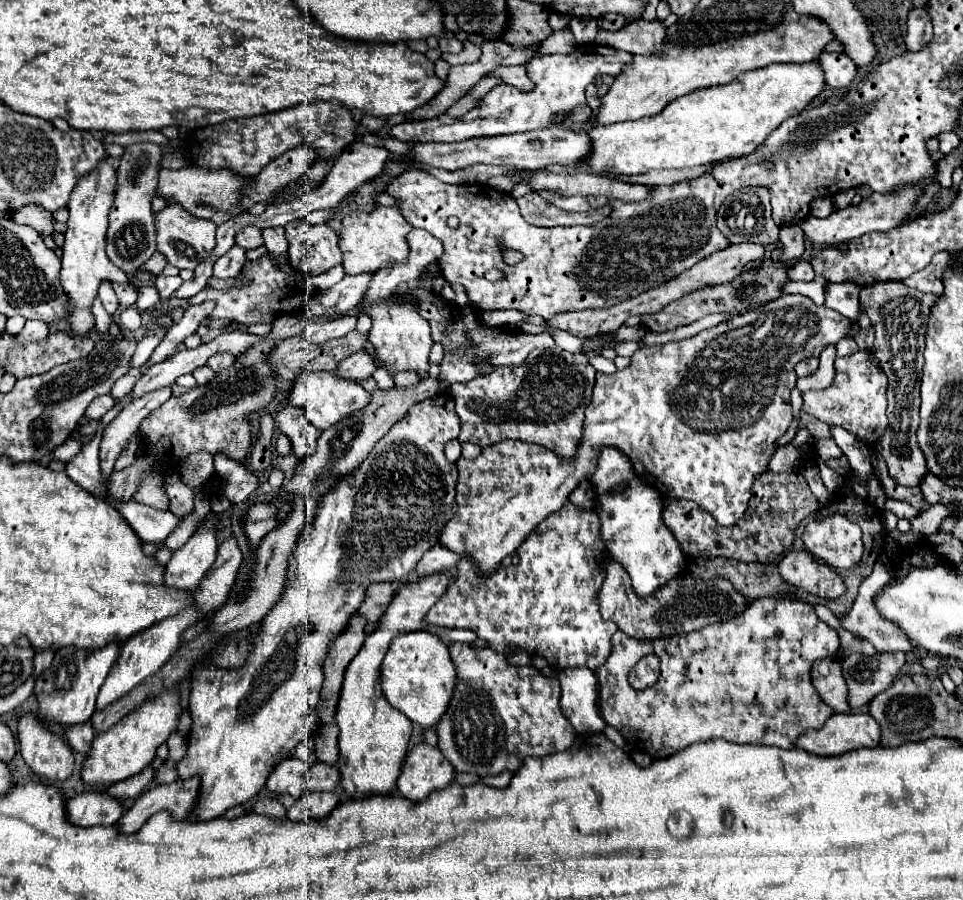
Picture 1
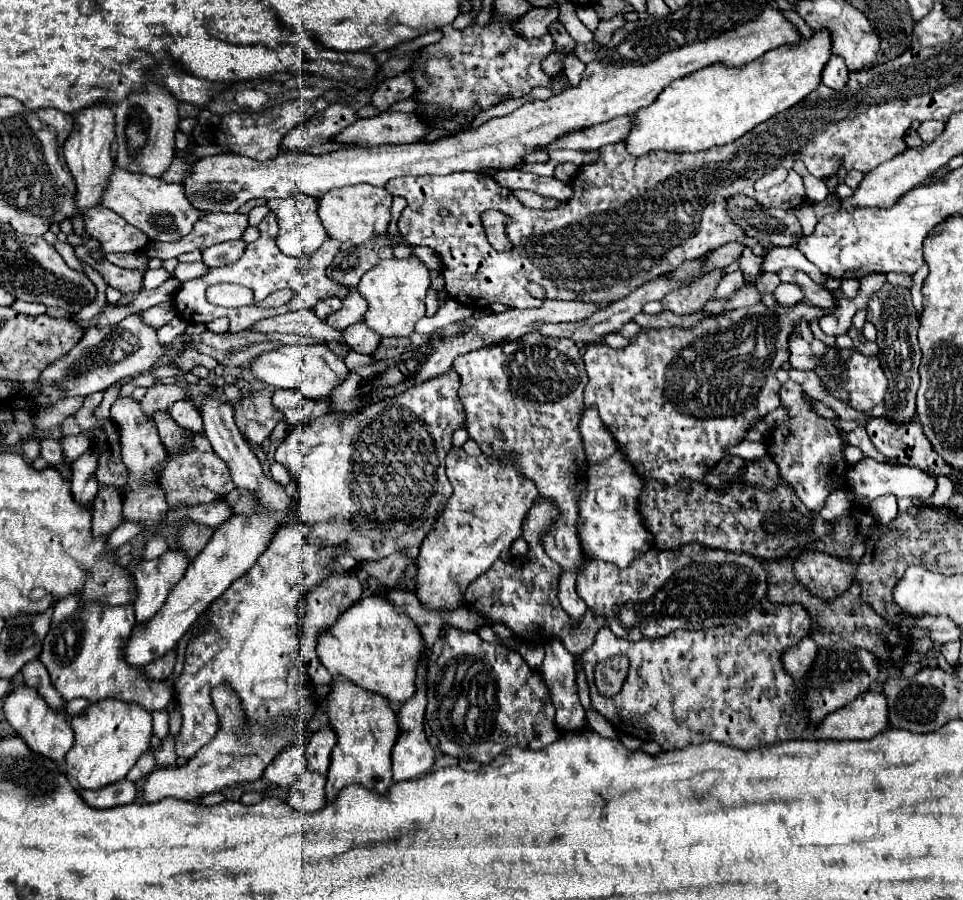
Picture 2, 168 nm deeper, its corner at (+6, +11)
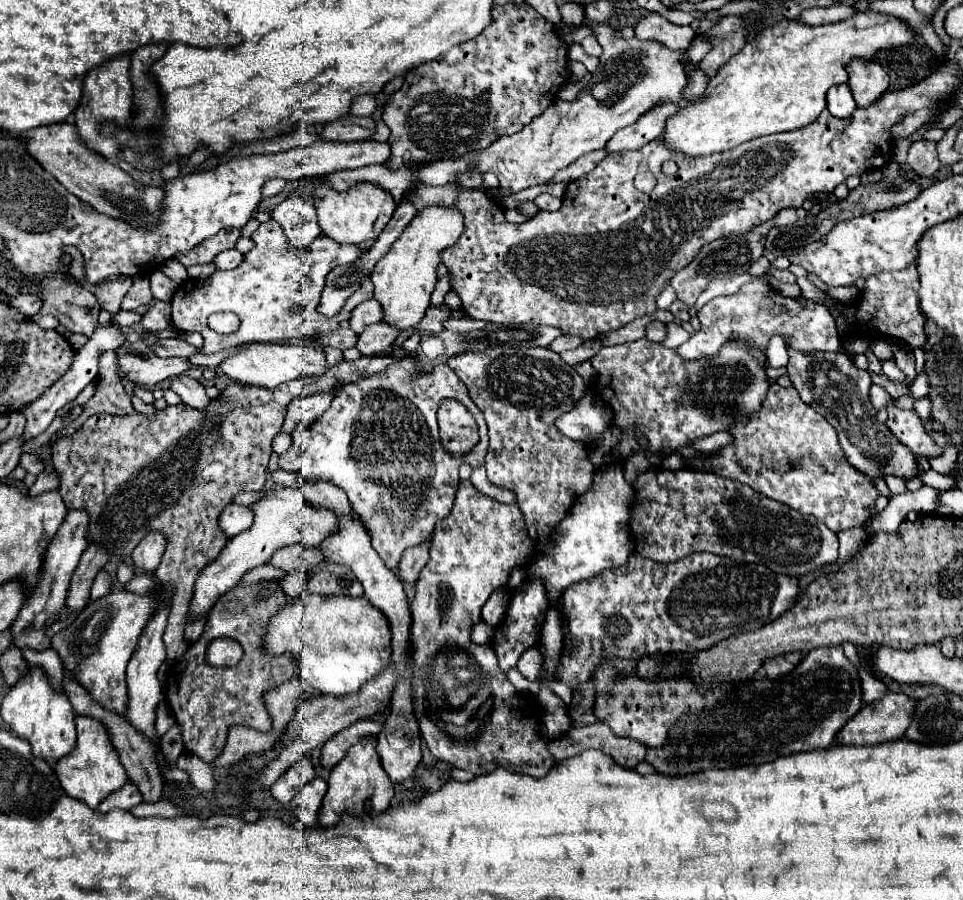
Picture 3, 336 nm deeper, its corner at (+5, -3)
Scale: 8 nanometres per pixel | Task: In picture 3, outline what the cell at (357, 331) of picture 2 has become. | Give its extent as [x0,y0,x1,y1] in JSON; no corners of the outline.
[357,322,399,356]

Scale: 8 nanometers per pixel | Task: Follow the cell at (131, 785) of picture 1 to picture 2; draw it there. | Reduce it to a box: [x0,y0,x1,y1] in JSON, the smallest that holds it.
[152,736,176,766]

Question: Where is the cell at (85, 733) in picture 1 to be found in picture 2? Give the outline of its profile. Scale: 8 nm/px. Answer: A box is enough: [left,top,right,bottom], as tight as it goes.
[22,660,68,716]

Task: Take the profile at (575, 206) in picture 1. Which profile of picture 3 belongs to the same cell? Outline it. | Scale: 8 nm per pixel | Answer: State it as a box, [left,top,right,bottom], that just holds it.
[535,194,561,212]

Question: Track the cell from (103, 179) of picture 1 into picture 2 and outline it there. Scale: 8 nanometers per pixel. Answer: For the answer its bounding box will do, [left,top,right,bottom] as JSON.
[64,104,114,238]

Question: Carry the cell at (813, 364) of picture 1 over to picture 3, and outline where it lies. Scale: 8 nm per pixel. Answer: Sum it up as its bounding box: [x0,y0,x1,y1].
[787,348,919,480]

